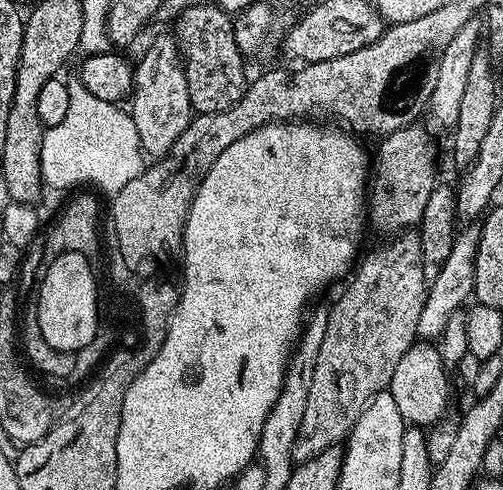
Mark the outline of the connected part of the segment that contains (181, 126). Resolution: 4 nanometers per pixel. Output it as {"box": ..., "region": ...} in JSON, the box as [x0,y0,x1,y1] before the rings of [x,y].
{"box":[129,35,193,156],"region":[[[167,35],[157,36],[139,63],[137,59],[134,69],[135,86],[129,99],[129,110],[133,125],[137,125],[141,145],[148,156],[170,156],[177,137],[185,133],[193,118],[187,73],[178,42],[172,36],[171,39]]]}

